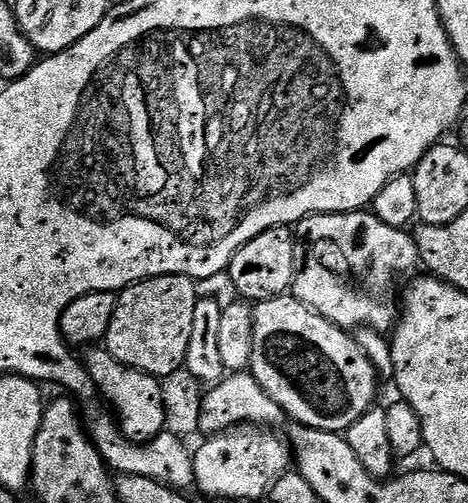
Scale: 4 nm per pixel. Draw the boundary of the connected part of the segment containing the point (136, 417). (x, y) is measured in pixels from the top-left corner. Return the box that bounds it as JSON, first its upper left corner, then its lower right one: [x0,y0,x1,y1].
[83,346,166,445]

